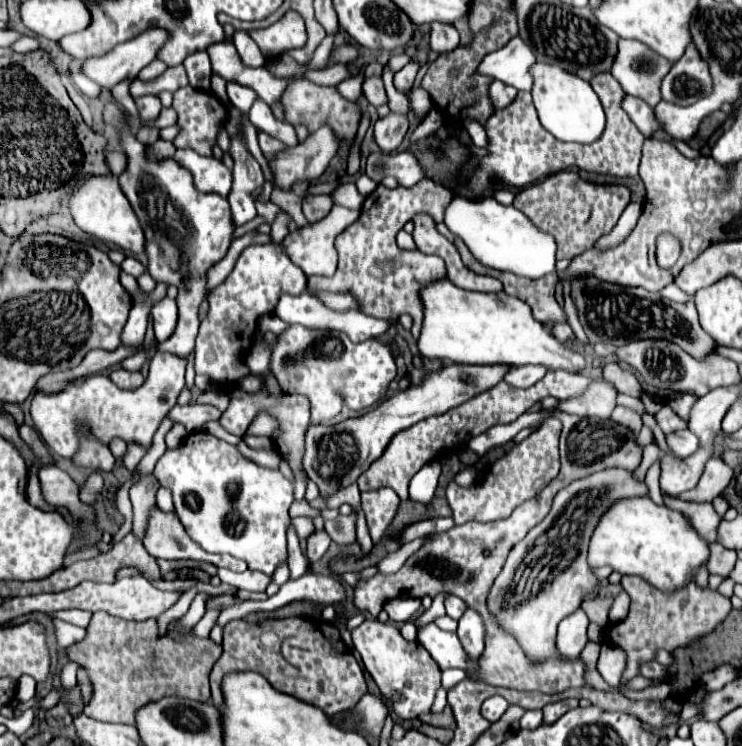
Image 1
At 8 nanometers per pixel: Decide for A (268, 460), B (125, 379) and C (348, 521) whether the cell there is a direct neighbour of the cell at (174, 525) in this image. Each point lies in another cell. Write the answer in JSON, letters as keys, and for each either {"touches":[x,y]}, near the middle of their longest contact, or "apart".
{"A":"apart","B":"apart","C":"apart"}

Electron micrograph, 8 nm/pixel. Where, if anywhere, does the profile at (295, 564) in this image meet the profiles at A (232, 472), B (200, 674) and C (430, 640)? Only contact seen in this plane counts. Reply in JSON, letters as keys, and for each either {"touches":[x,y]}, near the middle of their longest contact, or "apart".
{"A":{"touches":[287,543]},"B":"apart","C":"apart"}

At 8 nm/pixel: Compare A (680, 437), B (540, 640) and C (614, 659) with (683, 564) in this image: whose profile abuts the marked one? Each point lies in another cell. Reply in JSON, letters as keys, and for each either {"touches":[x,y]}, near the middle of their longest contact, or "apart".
{"A":"apart","B":{"touches":[599,518]},"C":"apart"}

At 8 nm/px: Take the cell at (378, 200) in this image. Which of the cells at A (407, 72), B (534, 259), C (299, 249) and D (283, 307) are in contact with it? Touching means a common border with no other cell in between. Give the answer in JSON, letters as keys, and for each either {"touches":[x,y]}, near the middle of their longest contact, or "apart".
{"A":"apart","B":{"touches":[445,207]},"C":{"touches":[336,251]},"D":{"touches":[374,317]}}

